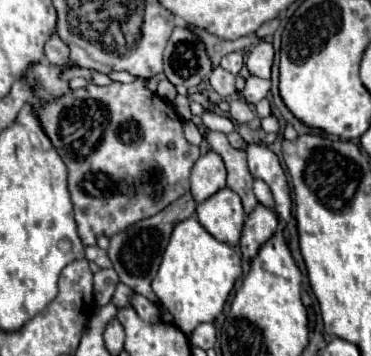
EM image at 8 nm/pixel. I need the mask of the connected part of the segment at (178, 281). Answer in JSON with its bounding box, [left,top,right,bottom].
[152,217,242,335]

